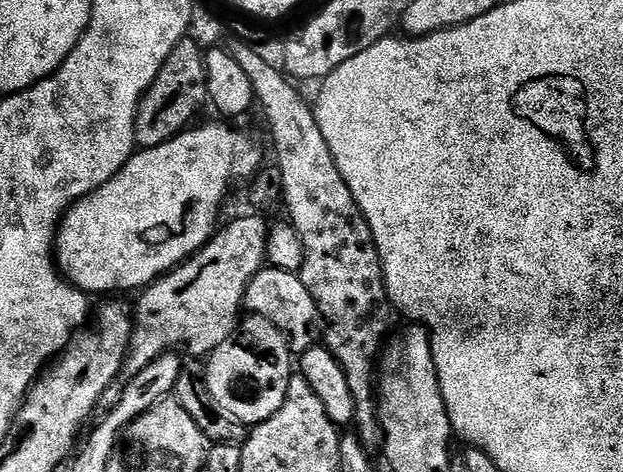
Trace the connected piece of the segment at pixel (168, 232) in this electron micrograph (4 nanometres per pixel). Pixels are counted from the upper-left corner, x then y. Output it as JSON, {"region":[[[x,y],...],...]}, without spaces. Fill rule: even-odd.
{"region":[[[215,120],[209,126],[196,126],[185,129],[176,135],[166,144],[155,146],[149,150],[143,148],[137,149],[133,153],[132,159],[126,163],[120,171],[117,172],[102,188],[90,192],[86,197],[80,198],[71,206],[60,221],[60,228],[56,232],[56,244],[54,247],[54,257],[58,263],[58,269],[73,286],[83,290],[89,296],[95,294],[108,294],[104,296],[116,296],[119,290],[136,290],[143,291],[144,287],[151,286],[158,278],[163,278],[165,274],[176,269],[177,266],[188,261],[192,255],[202,249],[213,234],[218,229],[216,217],[220,214],[220,205],[224,202],[224,197],[228,194],[228,185],[231,184],[232,178],[243,178],[248,180],[252,178],[256,171],[260,170],[262,161],[260,161],[260,146],[244,130],[235,130],[235,125],[225,124],[223,121]]]}

